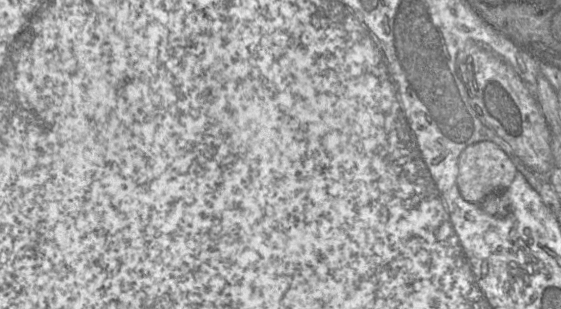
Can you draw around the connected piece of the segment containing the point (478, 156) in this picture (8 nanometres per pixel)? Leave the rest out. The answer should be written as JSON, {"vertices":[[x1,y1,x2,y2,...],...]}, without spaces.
{"vertices":[[493,142,473,143,464,148,458,157,458,188,467,202,479,204,488,195,505,191,513,182,517,171,508,155]]}

